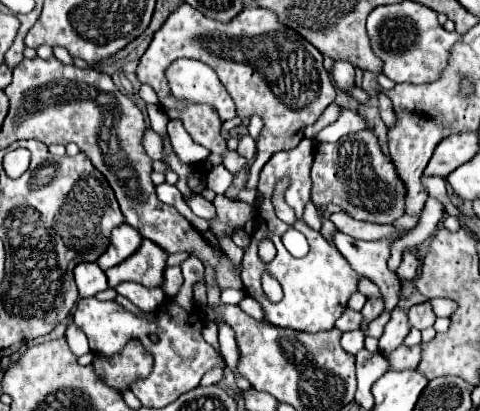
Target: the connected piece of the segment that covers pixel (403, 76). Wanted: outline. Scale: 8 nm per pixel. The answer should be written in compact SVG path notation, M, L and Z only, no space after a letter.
M413 1L373 9L367 17L367 35L371 39L373 53L383 61L381 73L395 83L429 83L441 77L449 49L459 39L459 33L449 33L437 23L437 13L433 9Z

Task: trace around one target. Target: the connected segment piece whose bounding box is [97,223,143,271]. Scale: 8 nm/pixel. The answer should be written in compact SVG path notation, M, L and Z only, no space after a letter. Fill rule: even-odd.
M127 223L113 229L109 249L97 259L99 267L103 271L107 271L109 267L115 267L115 265L123 263L127 257L131 257L141 247L141 241L143 241L143 237L133 227L129 227Z

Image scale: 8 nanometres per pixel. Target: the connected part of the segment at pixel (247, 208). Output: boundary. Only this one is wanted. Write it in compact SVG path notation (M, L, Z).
M217 195L213 199L213 205L217 209L217 219L211 221L211 231L215 237L227 233L231 235L235 229L243 227L247 221L255 217L255 207L243 201L231 201L225 195Z

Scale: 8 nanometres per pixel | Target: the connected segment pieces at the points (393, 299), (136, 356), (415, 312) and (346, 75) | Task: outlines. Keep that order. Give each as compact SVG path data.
M335 233L333 241L337 249L345 255L349 265L359 273L369 277L383 296L384 310L391 312L399 303L399 279L387 269L387 259L391 255L393 239L381 241L359 241L343 233Z
M129 341L113 357L95 355L93 369L103 383L123 393L133 381L139 381L151 373L153 355L149 355L149 351L145 353L145 347L139 341Z
M421 303L421 305L413 305L411 309L409 309L409 321L411 321L411 327L415 327L415 329L427 329L427 327L433 327L433 323L435 323L435 313L433 313L433 309L431 309L431 303Z
M335 61L331 75L333 75L337 89L341 89L343 93L349 95L349 89L355 85L355 67L345 63L345 61Z

